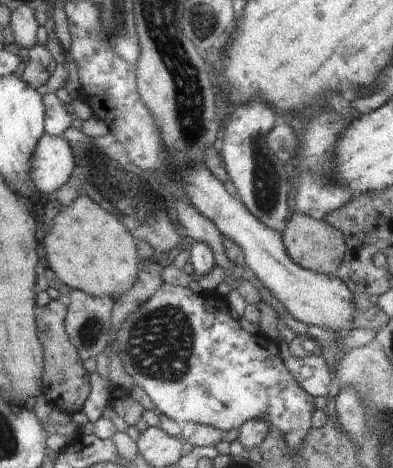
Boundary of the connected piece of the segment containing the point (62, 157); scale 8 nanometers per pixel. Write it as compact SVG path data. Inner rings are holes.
M43 133L31 158L31 180L43 196L54 196L75 172L75 154L64 136Z

